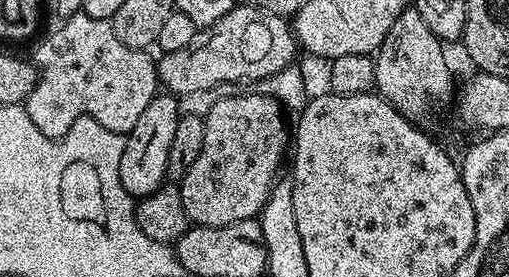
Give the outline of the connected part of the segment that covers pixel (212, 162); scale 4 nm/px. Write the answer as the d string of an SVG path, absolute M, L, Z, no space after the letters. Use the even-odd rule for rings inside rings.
M244 93L241 96L219 100L214 108L203 116L203 153L199 153L199 161L195 161L195 165L191 165L191 169L187 169L187 173L179 181L183 209L190 224L198 227L222 227L235 221L257 219L267 197L273 191L273 184L279 178L277 170L280 169L281 162L284 159L286 162L287 159L291 135L290 132L289 135L285 132L285 119L281 116L282 104L270 95L252 94Z

